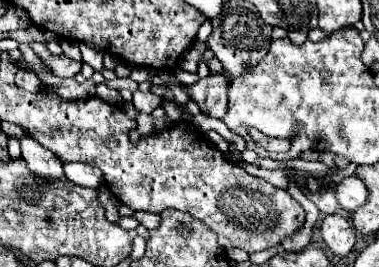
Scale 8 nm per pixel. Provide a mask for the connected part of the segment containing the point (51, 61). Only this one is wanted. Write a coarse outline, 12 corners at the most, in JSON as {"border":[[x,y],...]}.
{"border":[[31,42],[43,64],[59,78],[71,78],[81,62],[53,56],[45,44]]}

